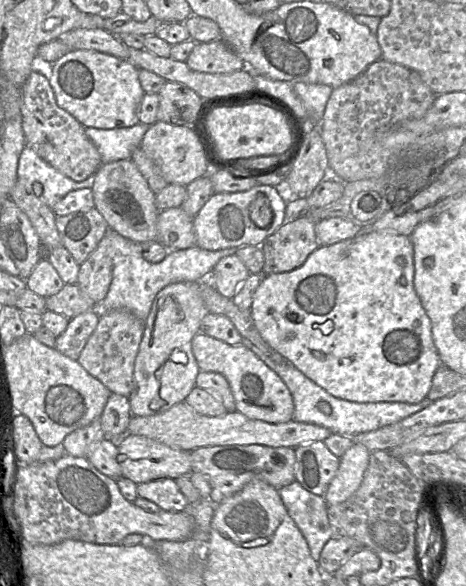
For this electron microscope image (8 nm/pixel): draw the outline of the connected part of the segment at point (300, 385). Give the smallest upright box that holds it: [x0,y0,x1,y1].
[243,338,431,436]

